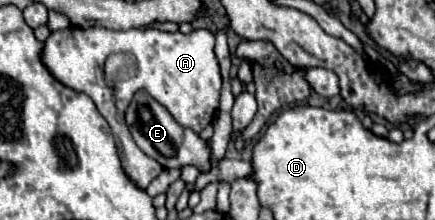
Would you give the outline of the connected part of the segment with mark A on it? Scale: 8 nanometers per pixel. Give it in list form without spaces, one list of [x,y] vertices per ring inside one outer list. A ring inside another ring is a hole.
[[[66,28],[50,32],[46,40],[46,48],[42,54],[44,64],[52,72],[56,80],[62,84],[84,92],[94,98],[98,112],[106,118],[114,132],[116,146],[120,148],[120,160],[128,178],[138,186],[146,188],[164,168],[150,160],[136,144],[125,122],[125,112],[136,94],[136,90],[152,92],[152,98],[168,108],[168,112],[176,118],[178,124],[200,132],[210,124],[218,110],[220,100],[220,66],[214,56],[214,34],[208,30],[194,30],[190,34],[170,34],[154,28],[142,30],[106,30],[106,28]],[[112,52],[132,54],[138,62],[138,74],[130,80],[120,82],[120,112],[114,100],[116,84],[108,84],[104,80],[104,60]]]

